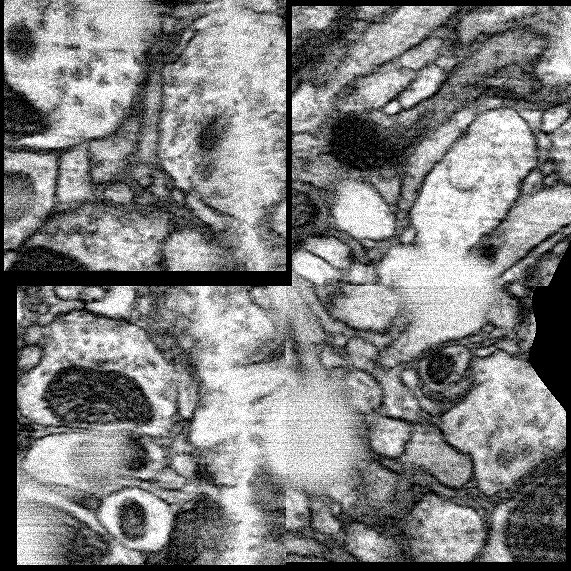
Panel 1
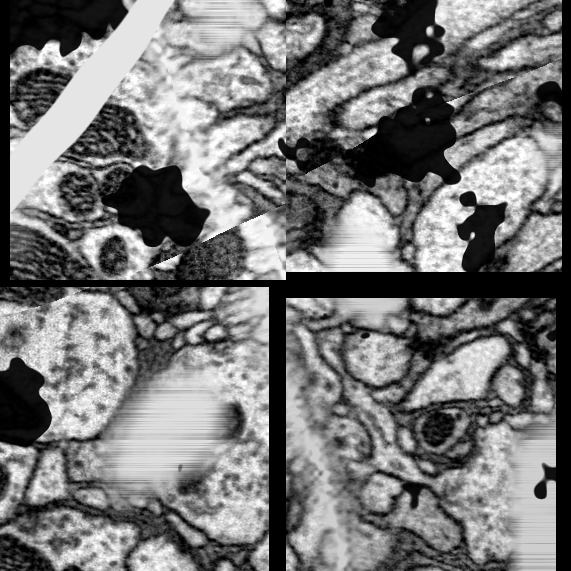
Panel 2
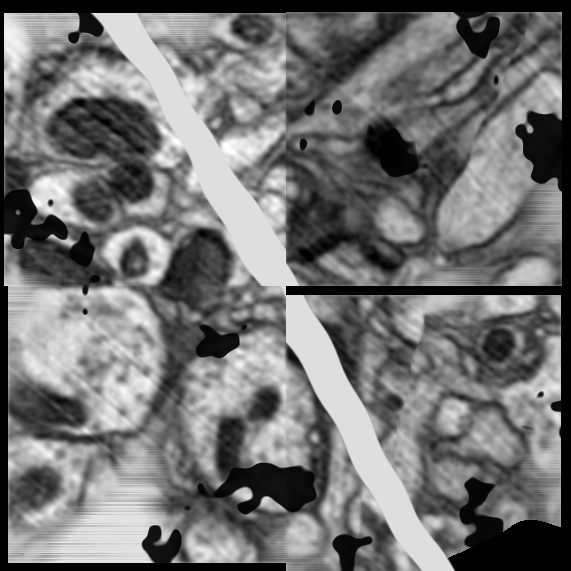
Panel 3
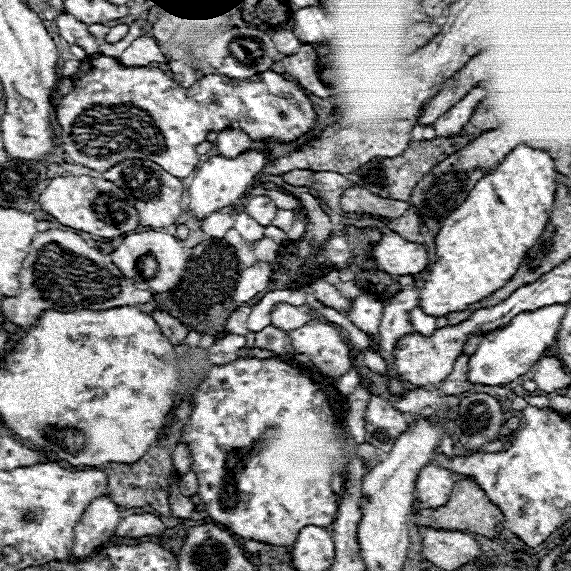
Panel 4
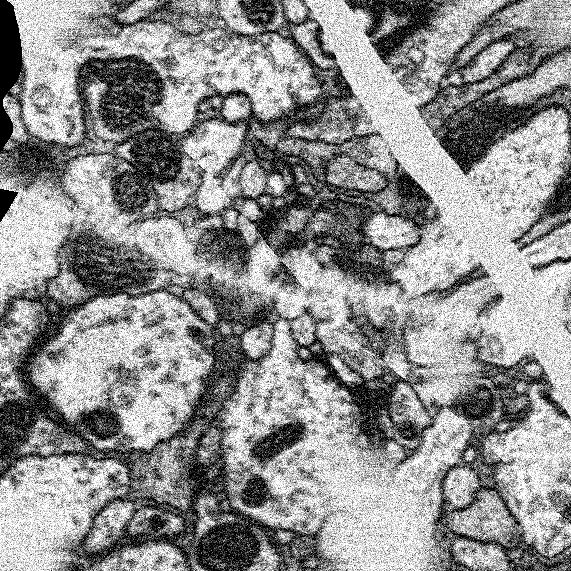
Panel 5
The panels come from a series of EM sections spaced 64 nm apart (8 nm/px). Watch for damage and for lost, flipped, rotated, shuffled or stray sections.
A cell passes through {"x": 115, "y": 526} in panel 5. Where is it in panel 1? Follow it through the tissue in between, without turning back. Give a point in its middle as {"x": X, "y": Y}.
{"x": 74, "y": 168}

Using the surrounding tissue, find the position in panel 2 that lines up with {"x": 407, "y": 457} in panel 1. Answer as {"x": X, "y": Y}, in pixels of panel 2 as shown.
{"x": 394, "y": 513}

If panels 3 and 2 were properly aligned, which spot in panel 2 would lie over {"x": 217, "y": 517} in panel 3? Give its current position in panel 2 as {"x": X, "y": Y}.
{"x": 169, "y": 540}

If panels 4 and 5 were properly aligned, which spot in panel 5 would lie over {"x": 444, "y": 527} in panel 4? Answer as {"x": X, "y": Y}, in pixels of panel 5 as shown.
{"x": 465, "y": 529}

